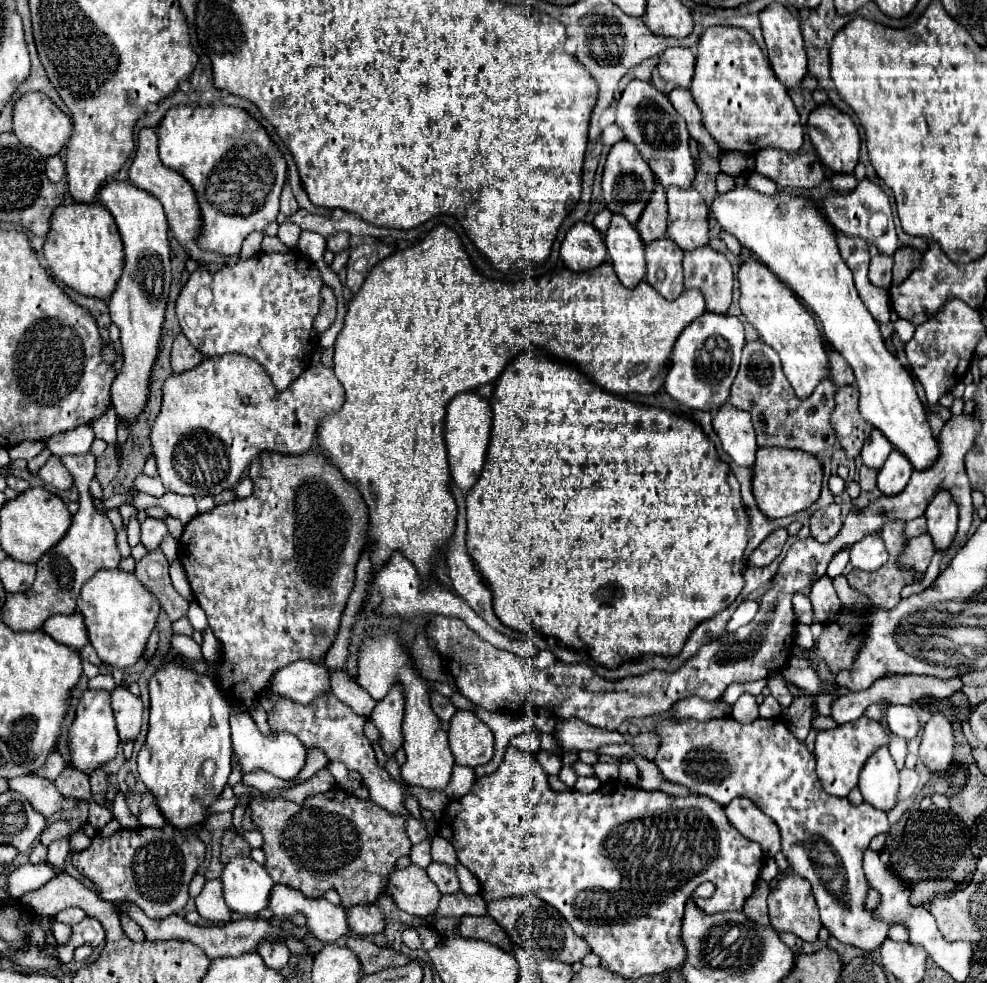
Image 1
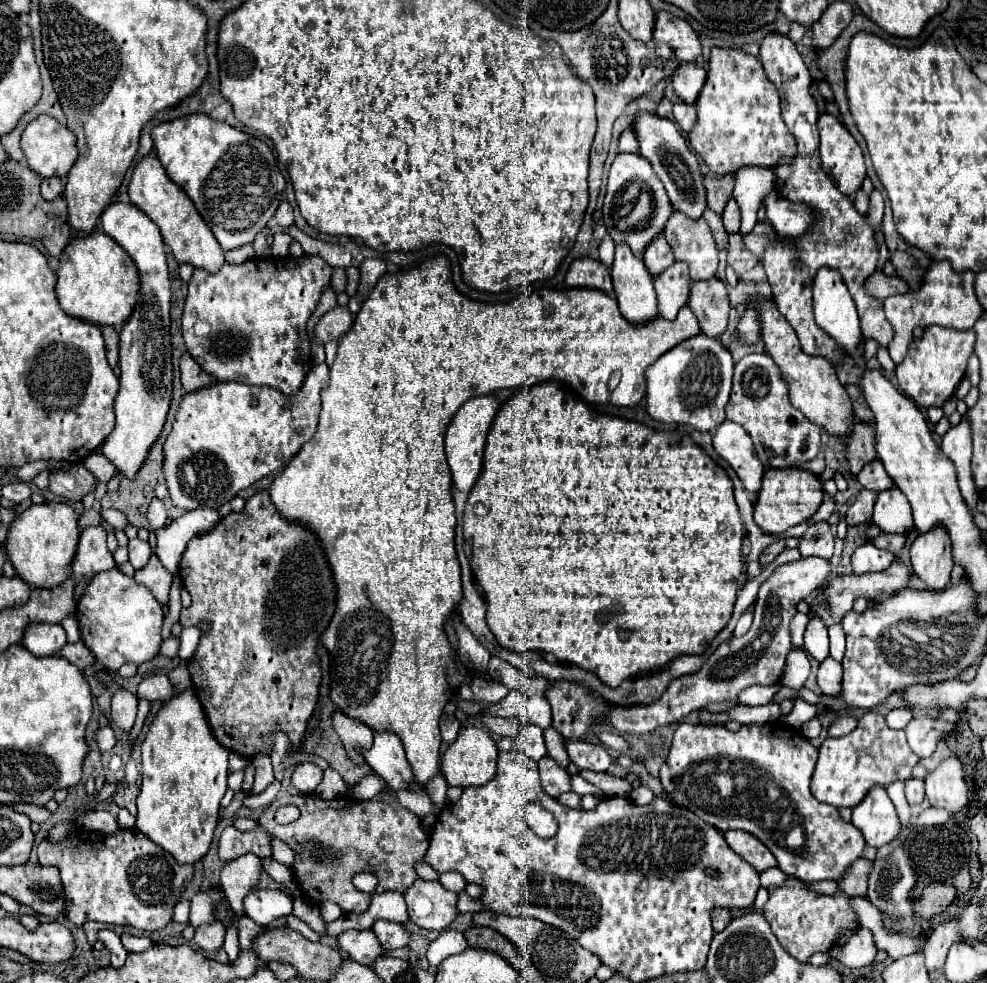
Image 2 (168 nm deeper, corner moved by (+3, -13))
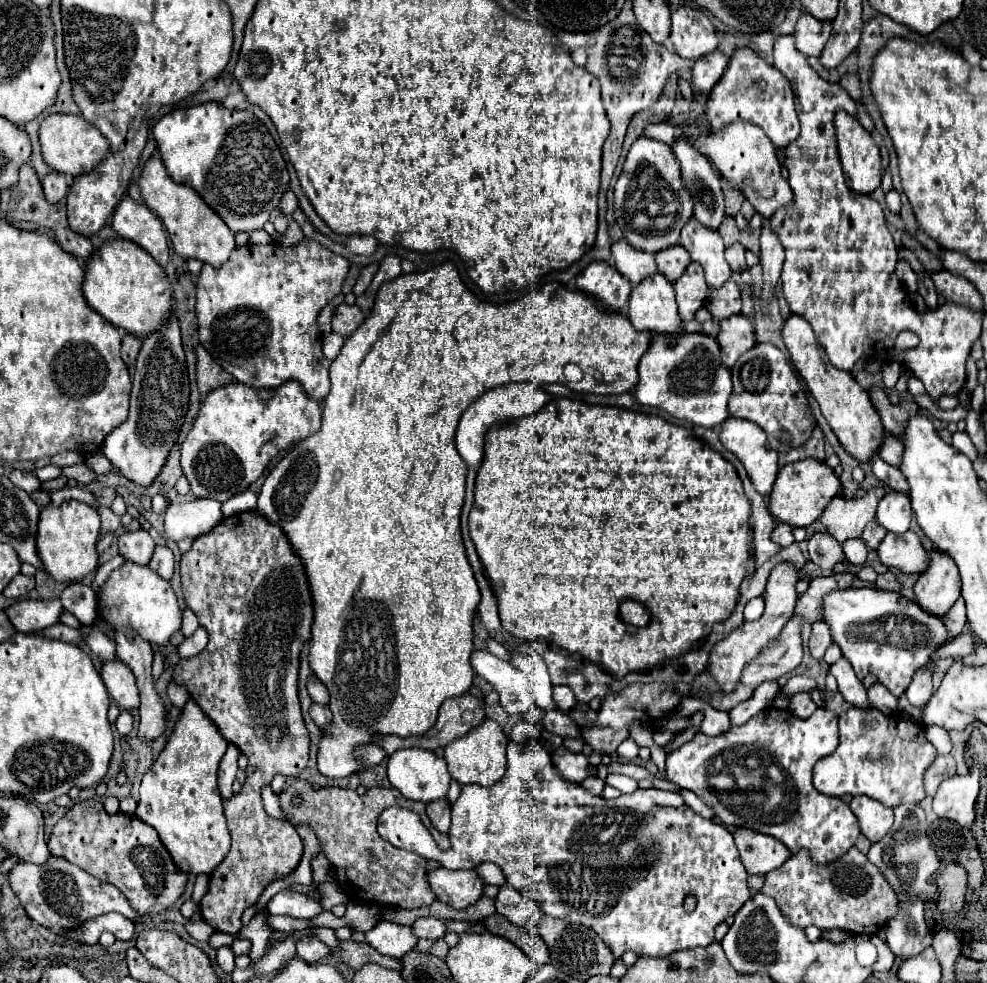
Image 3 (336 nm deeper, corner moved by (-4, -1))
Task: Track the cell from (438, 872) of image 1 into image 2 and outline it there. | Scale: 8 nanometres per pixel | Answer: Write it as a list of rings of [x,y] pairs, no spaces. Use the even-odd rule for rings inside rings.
[[[461,891],[461,893],[459,893],[457,909],[459,909],[461,913],[477,913],[477,911],[483,909],[483,905],[481,905],[481,899],[473,899],[473,897],[469,897],[465,891]]]

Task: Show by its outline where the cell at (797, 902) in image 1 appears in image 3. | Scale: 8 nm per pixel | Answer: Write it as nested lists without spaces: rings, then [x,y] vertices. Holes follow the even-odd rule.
[[[856,847],[826,867],[814,865],[804,851],[790,855],[782,867],[766,873],[762,891],[776,899],[782,915],[798,929],[814,925],[820,931],[842,929],[852,935],[878,933],[884,927],[884,921],[896,915],[898,905],[898,897],[892,893],[884,875]]]

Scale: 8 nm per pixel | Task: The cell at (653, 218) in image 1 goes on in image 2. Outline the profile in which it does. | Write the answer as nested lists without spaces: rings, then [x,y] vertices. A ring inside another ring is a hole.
[[[659,235],[657,239],[653,239],[653,241],[649,243],[649,247],[645,249],[643,261],[645,261],[645,267],[649,269],[649,273],[651,273],[653,277],[657,277],[657,273],[663,273],[669,265],[675,263],[673,251],[669,249],[669,243],[665,241],[663,235]]]

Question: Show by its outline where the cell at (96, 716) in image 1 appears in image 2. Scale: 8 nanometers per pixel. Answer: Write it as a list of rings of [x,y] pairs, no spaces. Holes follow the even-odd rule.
[[[111,725],[107,727],[101,727],[97,731],[97,743],[99,743],[99,749],[105,753],[105,751],[111,751],[117,743],[117,737],[115,737],[115,729]]]

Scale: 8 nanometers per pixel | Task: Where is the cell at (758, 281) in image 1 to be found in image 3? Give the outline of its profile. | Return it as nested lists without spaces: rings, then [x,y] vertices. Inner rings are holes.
[[[792,313],[784,321],[782,339],[792,357],[794,367],[798,369],[802,381],[808,385],[810,393],[818,401],[822,415],[826,417],[828,425],[836,433],[842,447],[858,461],[868,461],[870,457],[874,457],[876,445],[880,445],[880,429],[884,427],[878,413],[872,409],[872,401],[868,393],[854,381],[854,377],[848,371],[836,369],[828,361],[828,357],[824,357],[824,349],[820,349],[820,343],[816,341],[816,337],[812,337],[812,327],[808,325],[808,321],[804,321],[804,317]]]

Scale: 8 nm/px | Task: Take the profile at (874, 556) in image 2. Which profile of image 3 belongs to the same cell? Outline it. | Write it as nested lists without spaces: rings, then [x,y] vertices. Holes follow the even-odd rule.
[[[912,531],[912,541],[896,533],[888,533],[876,549],[882,565],[902,569],[904,573],[920,573],[928,567],[928,551],[922,547],[918,535]]]

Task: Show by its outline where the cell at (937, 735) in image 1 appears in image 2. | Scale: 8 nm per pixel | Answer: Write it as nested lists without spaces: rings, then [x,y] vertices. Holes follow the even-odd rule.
[[[957,757],[943,761],[925,777],[927,799],[931,807],[939,807],[957,815],[969,803],[969,781]]]

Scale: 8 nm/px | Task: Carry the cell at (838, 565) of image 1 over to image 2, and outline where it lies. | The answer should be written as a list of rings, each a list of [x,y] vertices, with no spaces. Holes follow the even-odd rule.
[[[841,625],[829,627],[829,639],[831,639],[831,657],[835,661],[841,661],[843,653],[845,653],[845,633],[843,633]]]

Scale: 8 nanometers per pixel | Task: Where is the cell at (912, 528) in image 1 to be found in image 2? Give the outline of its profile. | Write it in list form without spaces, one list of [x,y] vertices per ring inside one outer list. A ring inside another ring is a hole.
[[[877,535],[871,539],[871,543],[877,547],[877,549],[885,549],[885,551],[891,551],[891,553],[899,553],[905,545],[905,535]]]

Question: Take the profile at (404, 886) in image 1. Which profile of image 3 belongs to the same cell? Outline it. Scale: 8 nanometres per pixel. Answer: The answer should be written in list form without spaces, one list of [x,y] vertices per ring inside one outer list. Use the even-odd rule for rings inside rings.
[[[440,867],[440,869],[428,873],[428,885],[430,885],[432,893],[436,895],[436,901],[448,903],[454,909],[466,909],[468,905],[472,905],[480,899],[484,881],[474,871],[448,871],[448,869]]]

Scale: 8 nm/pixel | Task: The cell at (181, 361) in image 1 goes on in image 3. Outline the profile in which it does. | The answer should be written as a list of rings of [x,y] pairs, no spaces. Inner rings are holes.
[[[198,345],[196,347],[196,385],[200,389],[200,395],[206,395],[210,389],[226,385],[230,381],[234,381],[234,377],[228,371],[224,371],[202,345]]]

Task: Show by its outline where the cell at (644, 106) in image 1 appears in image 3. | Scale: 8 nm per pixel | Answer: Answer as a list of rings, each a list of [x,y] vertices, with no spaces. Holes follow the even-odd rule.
[[[684,137],[672,143],[672,153],[680,163],[682,183],[694,201],[694,217],[712,229],[718,229],[724,217],[724,195],[720,177],[712,163]]]

